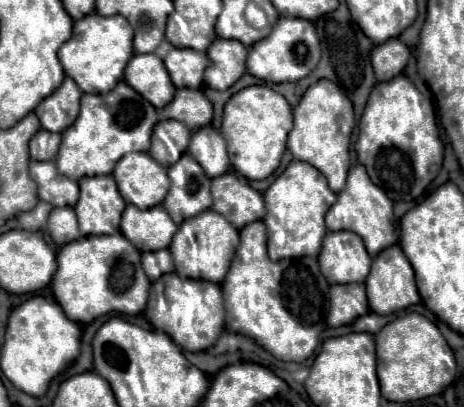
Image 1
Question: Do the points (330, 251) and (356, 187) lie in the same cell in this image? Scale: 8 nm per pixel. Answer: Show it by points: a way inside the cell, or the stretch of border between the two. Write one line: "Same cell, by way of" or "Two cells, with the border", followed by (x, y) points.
Two cells, with the border (328, 231), (336, 232), (348, 230), (351, 232), (355, 232), (355, 234), (358, 234), (363, 239), (367, 252), (370, 252), (370, 255), (373, 257)

